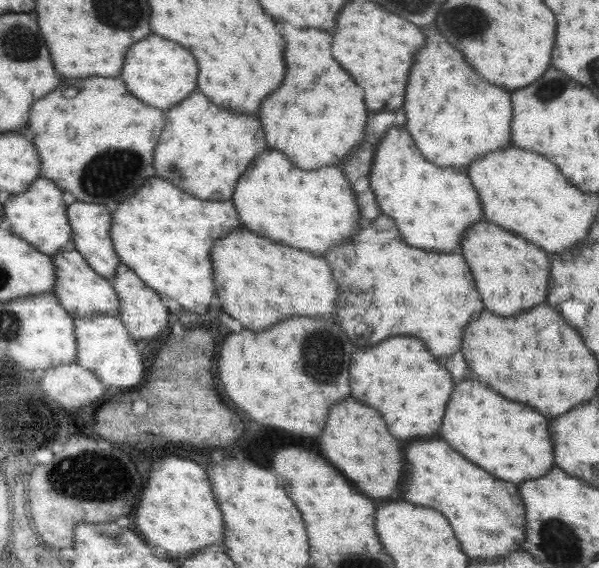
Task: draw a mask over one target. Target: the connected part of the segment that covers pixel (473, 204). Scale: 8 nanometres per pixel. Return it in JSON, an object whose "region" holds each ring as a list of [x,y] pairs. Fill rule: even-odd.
{"region":[[[389,127],[377,143],[370,171],[370,185],[379,210],[390,216],[398,231],[415,248],[453,252],[467,226],[483,218],[482,203],[473,181],[464,170],[439,168],[419,150],[414,137],[403,127]]]}

